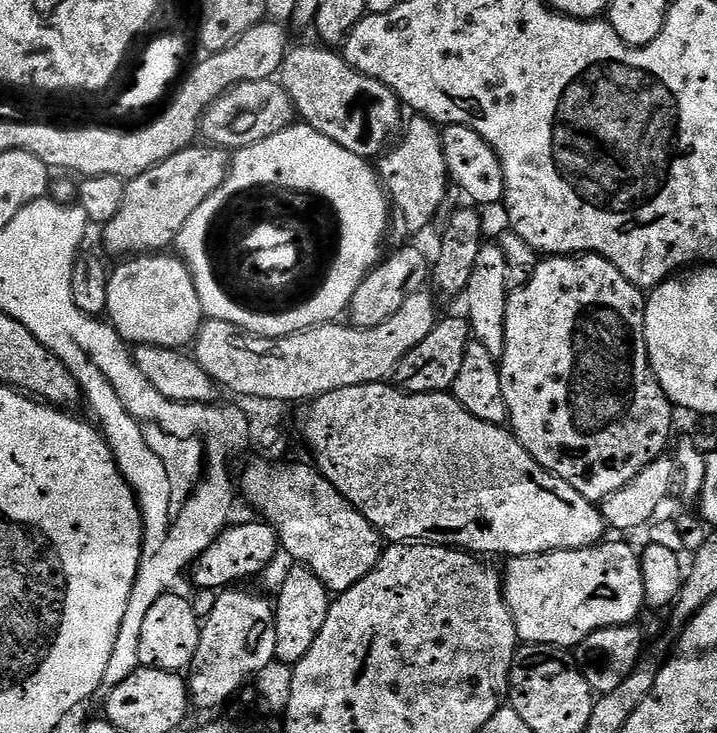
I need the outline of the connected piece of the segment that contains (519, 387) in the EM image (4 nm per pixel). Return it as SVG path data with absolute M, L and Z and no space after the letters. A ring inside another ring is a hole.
M581 254L578 256L549 256L541 259L533 271L533 276L520 287L513 287L508 294L506 306L506 350L498 357L500 366L500 396L506 398L511 431L521 446L531 454L548 472L570 482L578 494L593 502L605 500L618 491L622 485L634 478L650 462L665 453L665 448L672 432L672 412L674 406L656 381L648 361L648 347L644 337L644 306L646 296L634 286L606 258Z

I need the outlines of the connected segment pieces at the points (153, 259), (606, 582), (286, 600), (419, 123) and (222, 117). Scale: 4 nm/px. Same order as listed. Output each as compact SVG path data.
M136 254L121 259L117 264L120 265L111 269L106 290L106 316L116 332L132 346L150 344L163 348L187 349L200 332L200 326L206 319L206 309L198 298L196 280L183 259L176 254Z
M605 539L591 548L559 548L553 552L513 556L502 568L504 601L516 627L517 641L524 644L545 644L551 648L572 650L588 635L608 627L631 625L645 607L640 556L620 540Z
M292 566L280 584L280 593L274 596L276 609L276 660L279 663L295 666L314 646L314 638L326 626L328 611L333 597L328 588L318 579L309 568Z
M412 118L416 120L407 121L406 127L403 129L402 135L395 141L394 146L389 147L387 151L379 157L378 160L378 175L390 197L391 207L394 209L394 228L400 232L420 232L436 215L440 212L440 207L444 204L444 199L448 196L448 188L450 189L450 177L448 175L448 166L446 164L446 154L444 153L444 138L441 129L437 127L433 121L427 118Z
M275 79L262 82L242 82L222 98L218 98L204 111L202 136L209 145L225 150L239 150L270 134L278 134L294 120L294 107L290 94Z

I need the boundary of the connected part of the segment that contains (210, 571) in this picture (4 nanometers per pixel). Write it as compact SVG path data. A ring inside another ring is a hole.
M233 523L218 534L218 538L201 554L191 569L190 576L196 579L198 587L227 590L244 582L247 576L256 576L271 566L272 559L282 552L280 538L273 524L259 523Z

